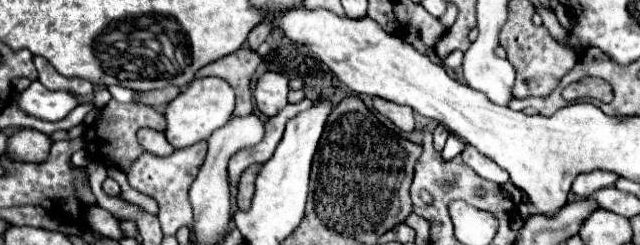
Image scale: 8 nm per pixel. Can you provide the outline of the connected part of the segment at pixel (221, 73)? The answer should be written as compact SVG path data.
M242 46L234 54L228 54L216 62L206 64L198 70L196 78L200 76L218 76L226 80L236 92L236 110L234 114L250 114L252 112L252 90L250 80L262 62L262 56L248 46Z

